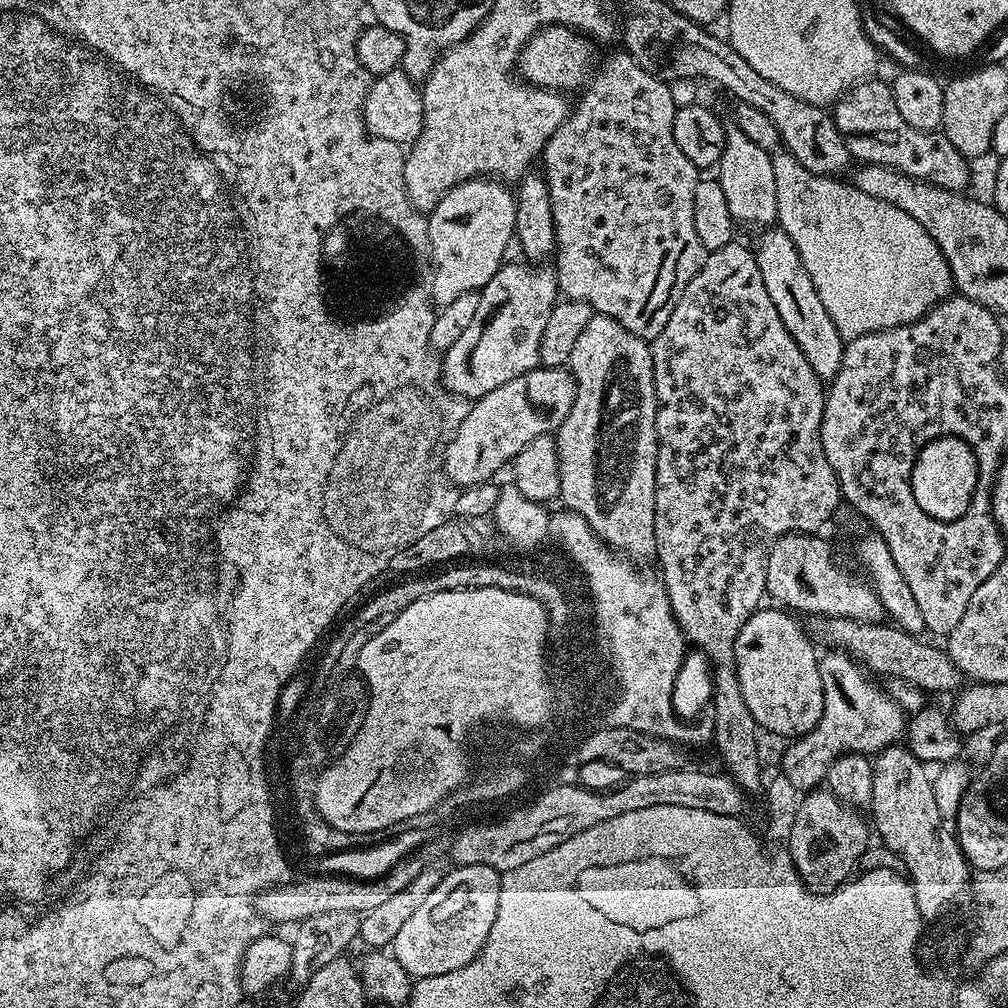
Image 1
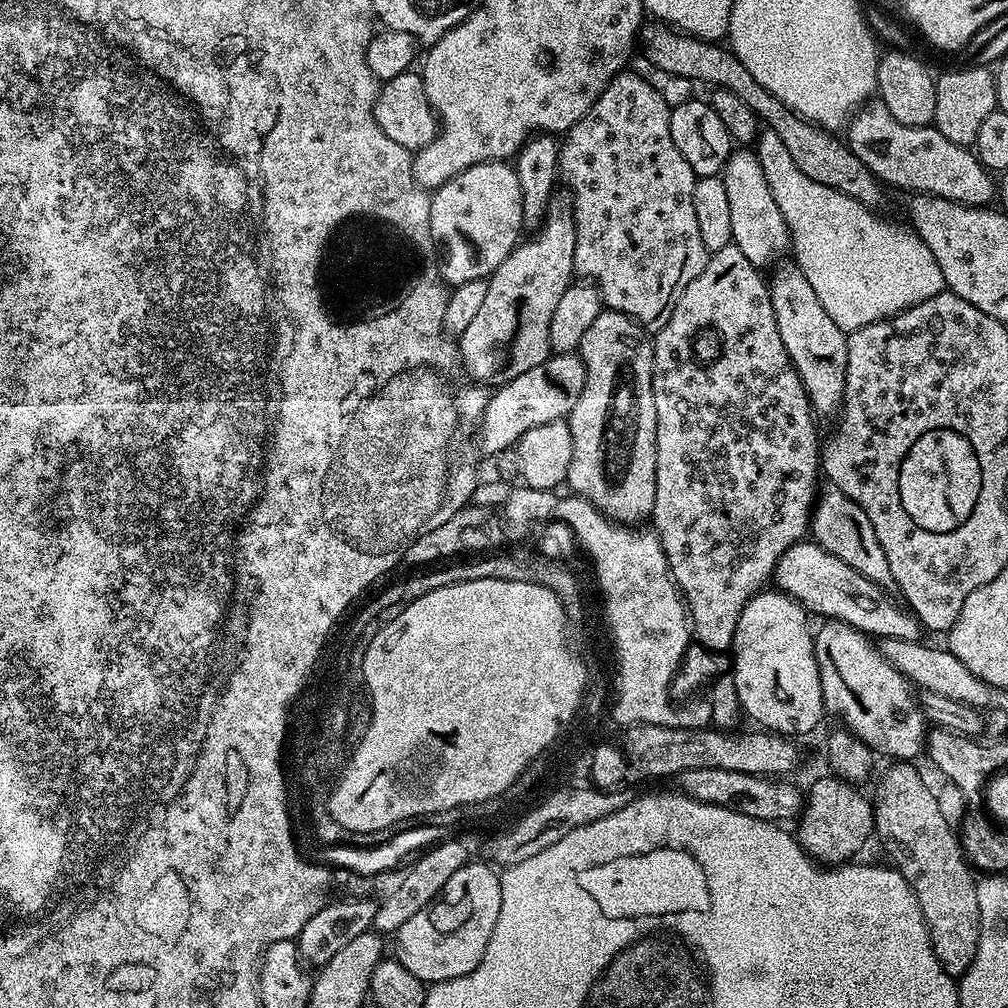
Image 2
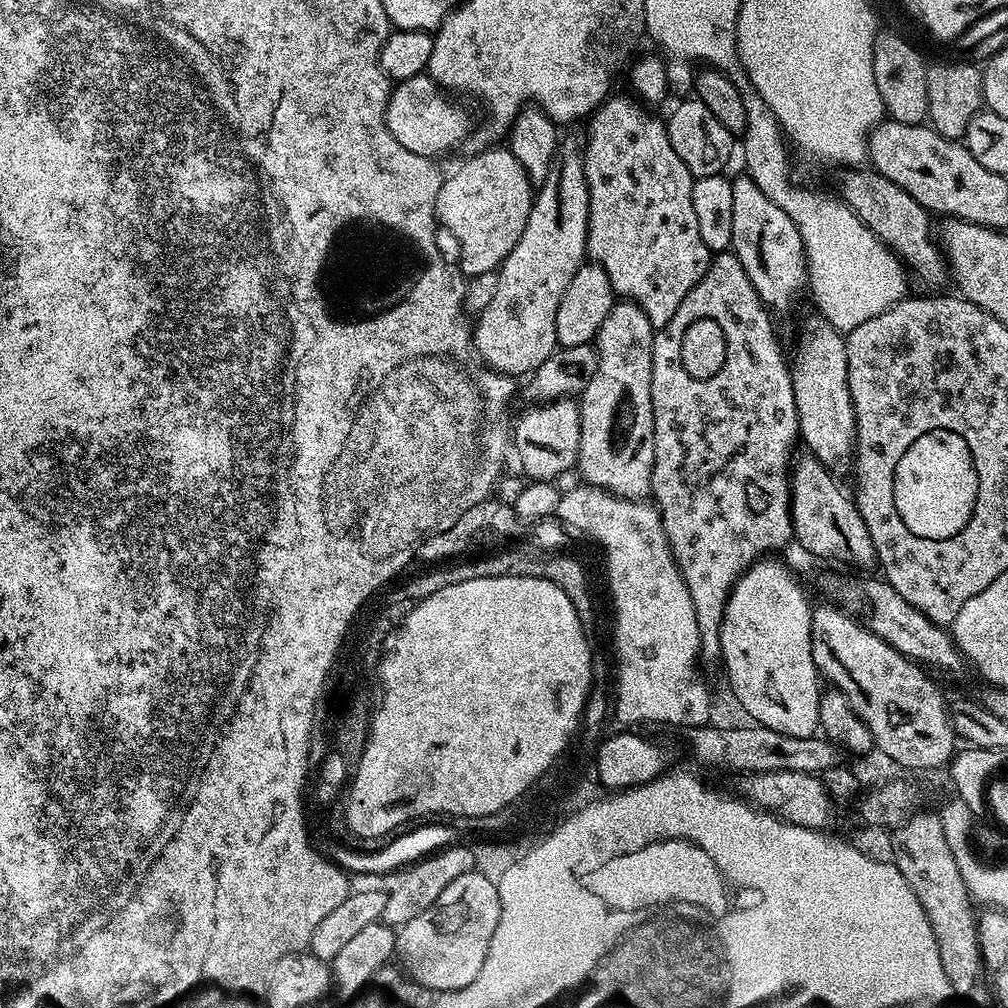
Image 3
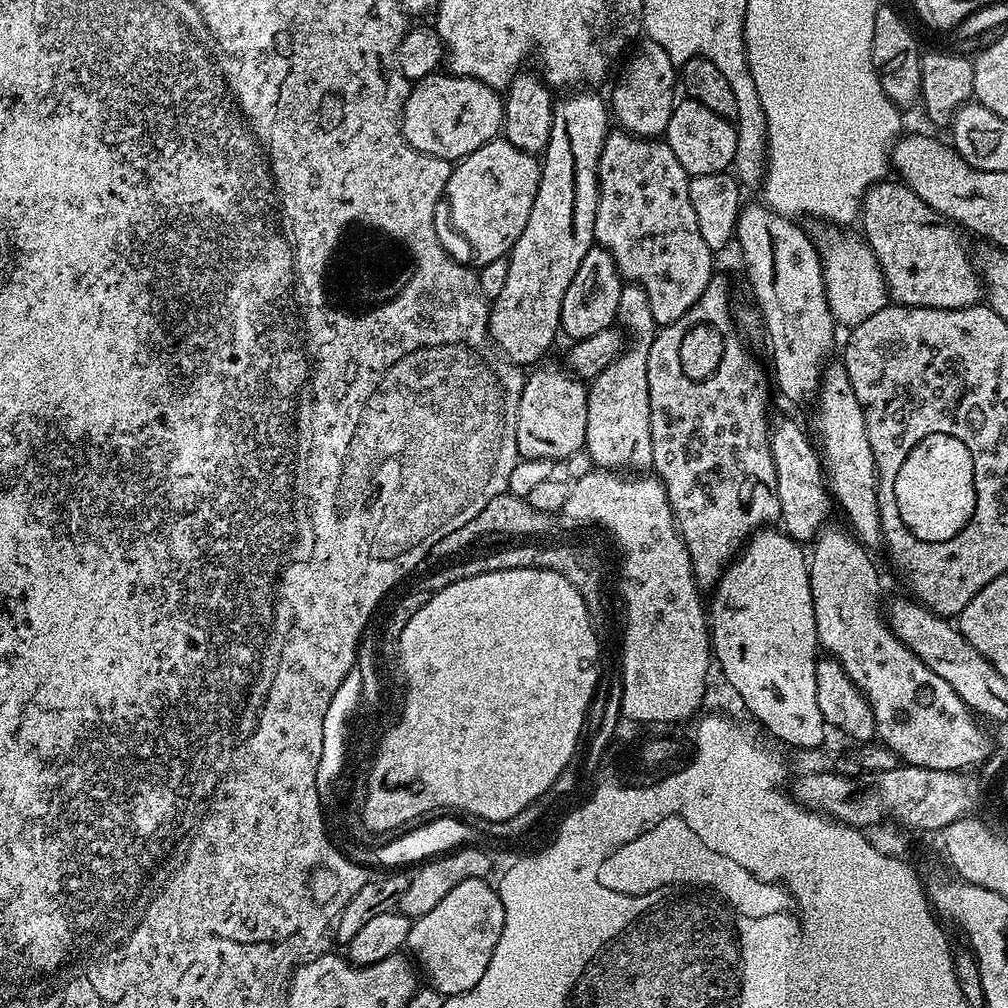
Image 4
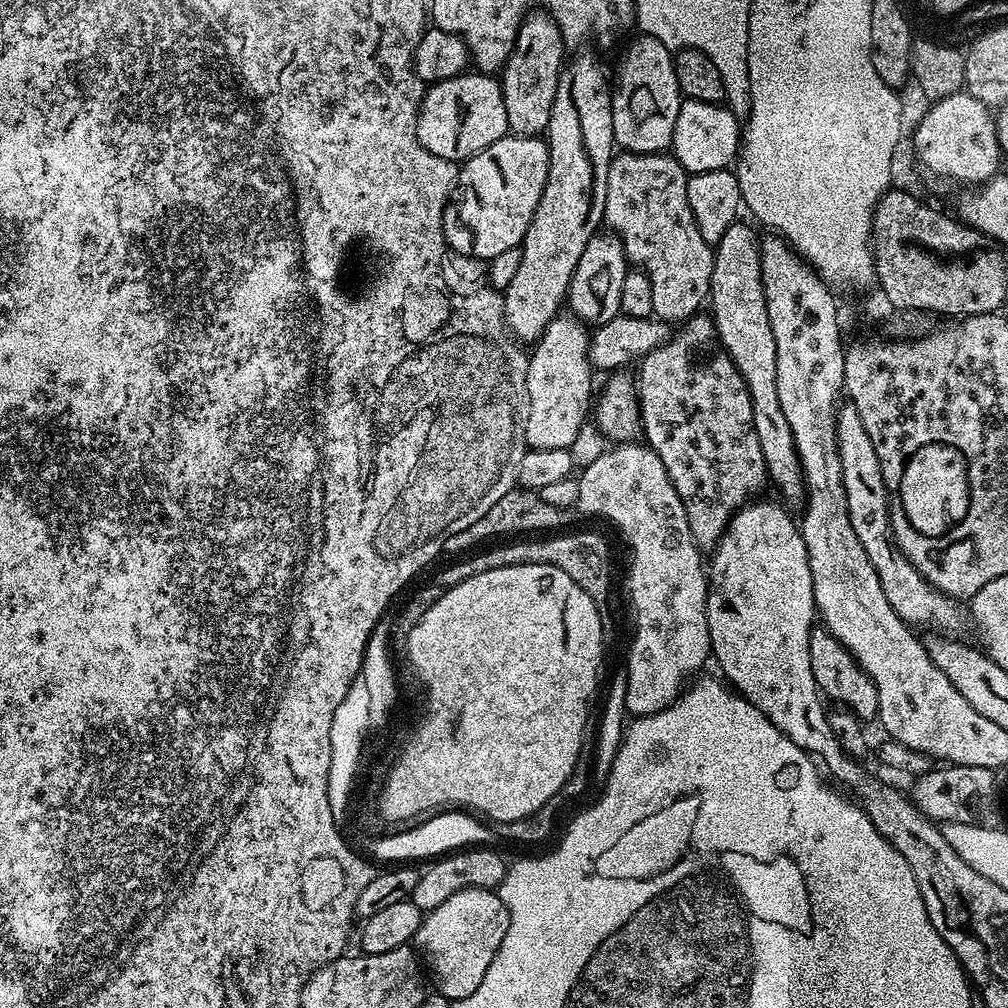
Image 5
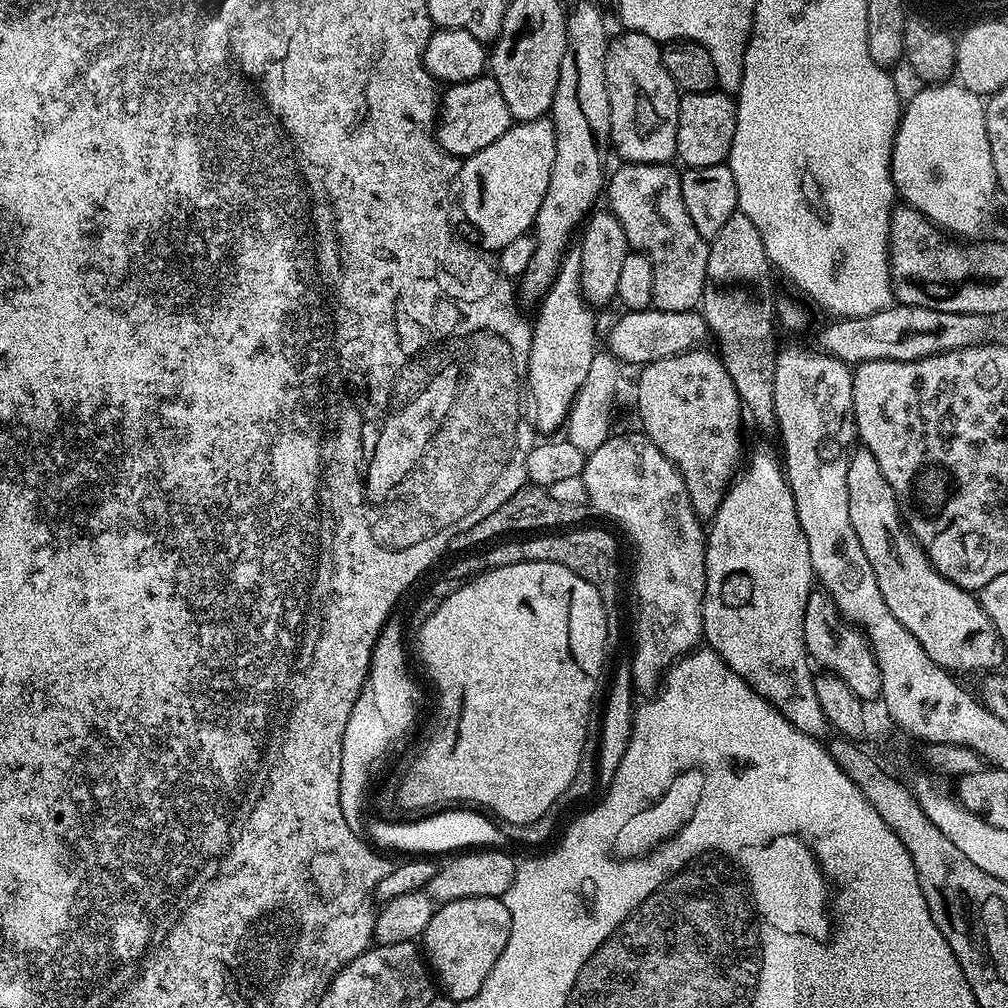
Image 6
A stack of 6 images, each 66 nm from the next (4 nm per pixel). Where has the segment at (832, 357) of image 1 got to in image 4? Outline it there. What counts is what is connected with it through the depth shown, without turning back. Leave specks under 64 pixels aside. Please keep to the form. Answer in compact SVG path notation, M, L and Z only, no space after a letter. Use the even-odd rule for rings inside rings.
M832 362L825 367L824 374L820 377L820 391L815 393L815 400L815 439L822 453L831 495L838 508L844 511L845 518L852 523L851 531L856 539L869 550L875 550L876 547L879 549L884 543L884 535L878 510L874 450L870 450L870 438L866 438L866 418L862 414L858 394L854 394L854 386L850 386L850 378L843 363Z

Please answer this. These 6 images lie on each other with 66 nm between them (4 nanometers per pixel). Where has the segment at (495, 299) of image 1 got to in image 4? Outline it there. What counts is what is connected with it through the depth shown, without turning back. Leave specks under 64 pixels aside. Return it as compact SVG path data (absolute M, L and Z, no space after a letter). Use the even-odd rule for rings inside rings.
M572 90L565 100L557 99L554 104L554 122L550 126L550 142L543 150L540 165L540 181L538 194L534 194L534 210L530 210L530 219L526 222L526 230L514 242L512 251L506 259L510 266L510 274L502 285L502 294L491 301L488 313L488 331L499 351L507 356L513 364L532 366L552 348L556 336L560 332L560 315L562 314L562 298L566 298L566 286L578 274L578 266L582 266L582 258L594 246L596 231L594 222L598 214L600 201L600 179L598 166L602 146L610 131L610 108L596 90Z

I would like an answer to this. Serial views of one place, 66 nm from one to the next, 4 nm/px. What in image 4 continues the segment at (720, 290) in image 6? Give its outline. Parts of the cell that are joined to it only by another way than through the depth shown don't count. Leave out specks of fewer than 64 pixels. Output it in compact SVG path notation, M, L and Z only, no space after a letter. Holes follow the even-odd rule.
M780 416L771 421L768 437L770 454L774 458L774 474L778 478L778 502L783 531L797 542L815 541L818 533L829 523L828 511L834 500L826 483L826 469L817 445L792 420Z

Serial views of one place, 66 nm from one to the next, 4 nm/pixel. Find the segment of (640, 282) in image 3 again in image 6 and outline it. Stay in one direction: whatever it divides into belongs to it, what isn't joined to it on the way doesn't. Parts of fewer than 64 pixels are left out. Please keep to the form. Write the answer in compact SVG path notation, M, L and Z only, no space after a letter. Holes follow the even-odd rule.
M621 163L616 173L611 173L606 184L607 207L622 222L622 230L626 230L629 249L643 252L650 258L654 266L654 298L655 307L675 312L691 312L704 299L704 283L706 282L706 258L709 241L698 234L694 222L690 222L690 214L686 214L686 202L682 202L680 189L680 172L672 169L671 163L631 164Z

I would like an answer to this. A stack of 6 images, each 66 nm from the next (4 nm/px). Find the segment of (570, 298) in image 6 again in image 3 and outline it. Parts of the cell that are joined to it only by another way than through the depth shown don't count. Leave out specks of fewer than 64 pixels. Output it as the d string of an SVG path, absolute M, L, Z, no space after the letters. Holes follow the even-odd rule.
M561 398L532 406L514 424L514 456L520 459L523 475L529 481L555 481L563 472L577 467L580 449L580 405L575 399Z

